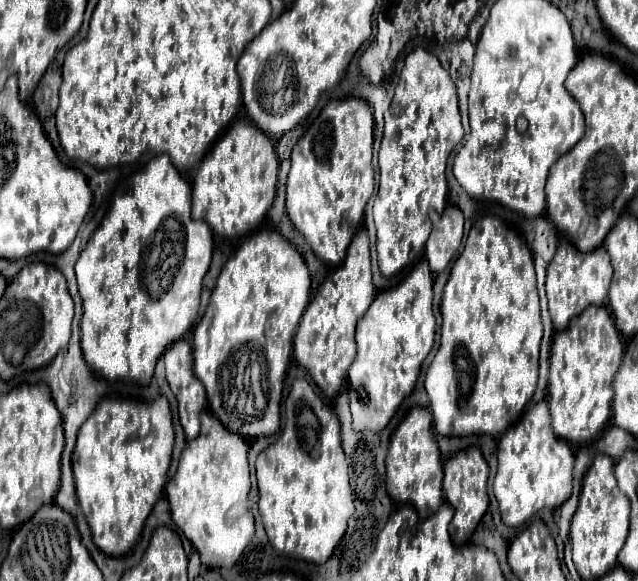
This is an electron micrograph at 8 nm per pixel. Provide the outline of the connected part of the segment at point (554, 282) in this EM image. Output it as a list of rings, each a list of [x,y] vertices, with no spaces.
[[[563,239],[547,269],[547,301],[551,321],[555,321],[555,329],[567,329],[571,319],[579,317],[579,313],[583,313],[587,305],[603,305],[607,299],[607,289],[611,285],[611,275],[613,269],[603,247],[591,253],[581,253],[575,249],[575,245],[571,245],[569,239]]]

